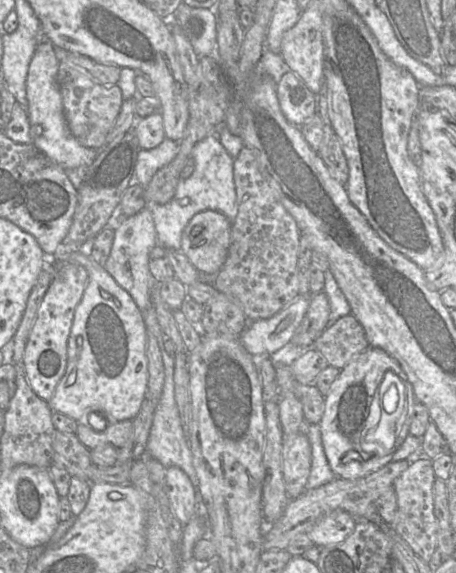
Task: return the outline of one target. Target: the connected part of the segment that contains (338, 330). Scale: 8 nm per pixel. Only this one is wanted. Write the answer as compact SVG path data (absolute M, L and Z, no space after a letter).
M348 314L328 325L313 344L329 366L341 370L369 347L363 327Z

